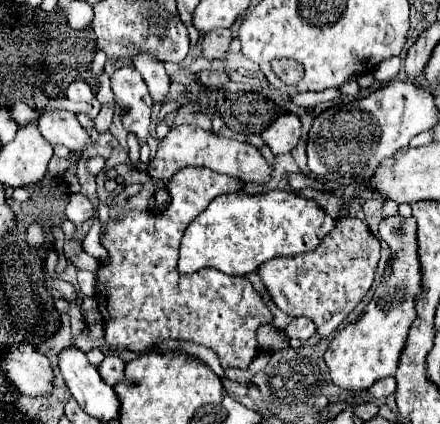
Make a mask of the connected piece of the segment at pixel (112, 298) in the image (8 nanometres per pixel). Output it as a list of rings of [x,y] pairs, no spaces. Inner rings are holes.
[[[186,168],[174,174],[174,178],[168,182],[166,188],[168,192],[172,192],[170,194],[172,202],[164,210],[158,210],[158,212],[130,210],[122,220],[112,220],[106,224],[106,230],[100,236],[100,244],[106,248],[108,258],[98,266],[96,298],[104,318],[104,340],[108,344],[144,354],[144,352],[150,352],[152,346],[156,346],[158,342],[184,340],[184,342],[194,342],[214,350],[220,356],[222,368],[248,370],[248,366],[252,364],[258,352],[256,330],[262,324],[270,324],[274,318],[270,308],[264,304],[262,296],[252,288],[252,282],[244,276],[242,278],[226,276],[214,268],[204,268],[190,276],[180,276],[176,270],[176,250],[178,250],[180,238],[184,236],[186,226],[200,212],[204,212],[216,196],[236,192],[242,186],[244,186],[242,180],[234,176],[216,174],[206,168]]]

